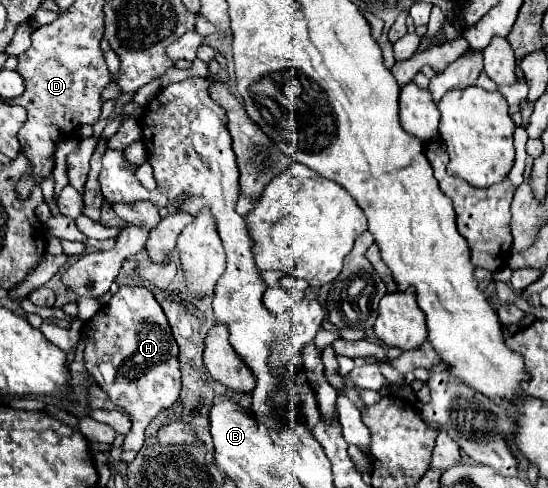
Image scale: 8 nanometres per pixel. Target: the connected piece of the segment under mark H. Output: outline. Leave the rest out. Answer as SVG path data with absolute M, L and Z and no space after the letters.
M120 286L120 290L102 306L88 322L82 326L82 336L86 342L84 348L84 368L94 376L98 386L110 396L114 406L130 416L134 428L126 434L124 450L140 450L144 442L144 430L150 420L168 410L180 394L180 368L178 368L178 346L168 328L168 320L156 302L154 294L144 286Z

